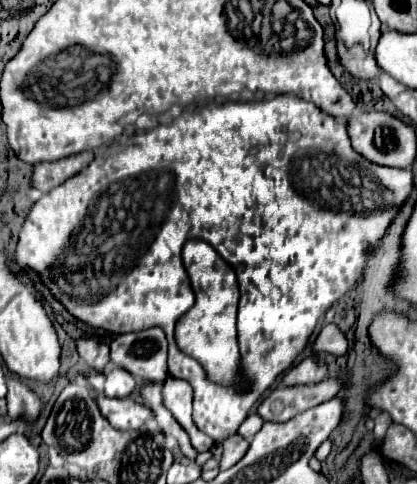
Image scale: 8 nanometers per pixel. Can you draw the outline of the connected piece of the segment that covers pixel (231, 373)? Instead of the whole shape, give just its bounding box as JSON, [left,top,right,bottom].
[175,240,249,382]

